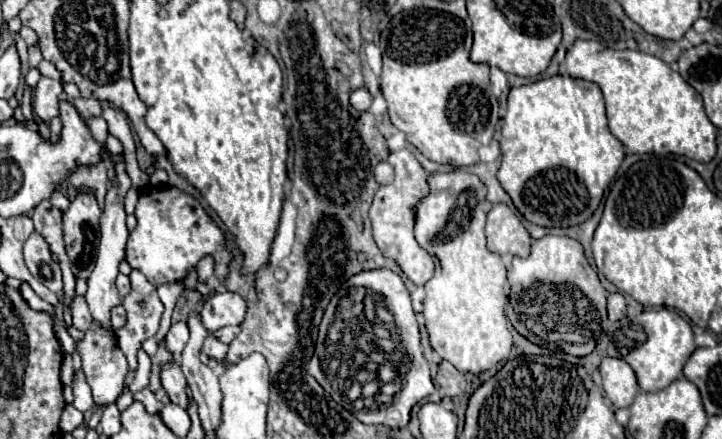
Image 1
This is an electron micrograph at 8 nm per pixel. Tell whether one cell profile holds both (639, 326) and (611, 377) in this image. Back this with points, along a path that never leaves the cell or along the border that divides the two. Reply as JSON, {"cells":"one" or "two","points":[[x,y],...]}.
{"cells":"two","points":[[605,354],[610,357],[624,359],[624,361],[628,363],[630,367],[632,367],[634,373],[636,374],[636,379],[639,385],[639,392]]}

